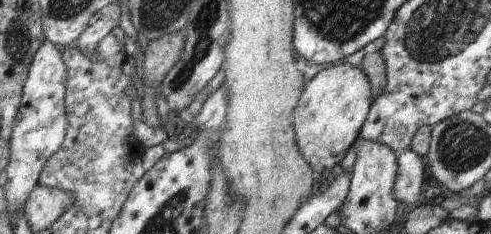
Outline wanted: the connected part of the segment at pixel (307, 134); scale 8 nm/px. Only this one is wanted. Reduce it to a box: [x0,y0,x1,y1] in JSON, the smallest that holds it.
[292,64,374,179]

